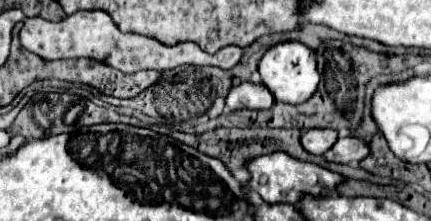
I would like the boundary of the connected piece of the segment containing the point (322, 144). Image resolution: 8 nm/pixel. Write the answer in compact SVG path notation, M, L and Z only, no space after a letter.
M307 129L301 137L303 147L313 155L325 155L337 141L335 129Z

